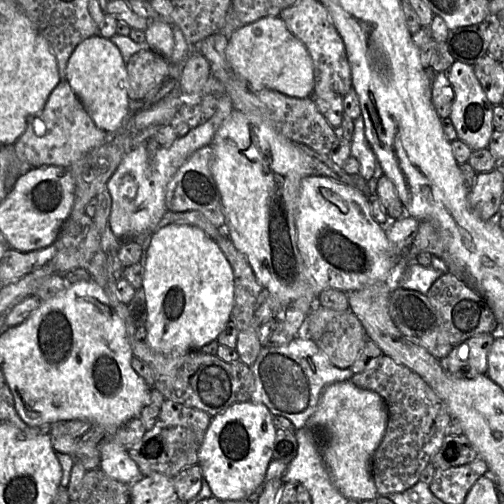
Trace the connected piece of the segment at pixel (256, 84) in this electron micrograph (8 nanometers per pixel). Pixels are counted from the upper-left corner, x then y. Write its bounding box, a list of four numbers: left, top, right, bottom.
[226,17,312,99]

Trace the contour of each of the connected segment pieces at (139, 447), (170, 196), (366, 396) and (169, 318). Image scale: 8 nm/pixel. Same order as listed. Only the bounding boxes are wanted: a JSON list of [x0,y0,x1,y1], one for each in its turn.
[[128,399,212,477],[166,145,226,228],[310,380,387,502],[142,224,235,354]]

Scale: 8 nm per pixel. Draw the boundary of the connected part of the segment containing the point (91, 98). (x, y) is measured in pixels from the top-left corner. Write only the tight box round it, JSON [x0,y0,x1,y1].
[65,35,129,134]

